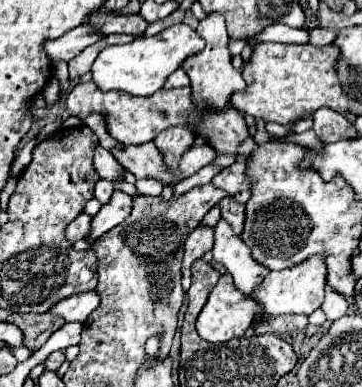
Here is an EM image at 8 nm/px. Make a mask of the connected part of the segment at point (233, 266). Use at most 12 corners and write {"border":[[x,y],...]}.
{"border":[[220,220],[214,228],[214,260],[252,298],[270,270]]}

